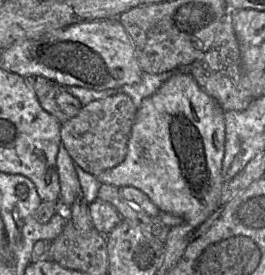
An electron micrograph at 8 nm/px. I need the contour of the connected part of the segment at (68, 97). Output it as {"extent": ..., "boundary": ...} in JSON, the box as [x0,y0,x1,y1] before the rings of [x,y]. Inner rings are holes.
{"extent":[25,76,83,123],"boundary":[[[42,76],[25,77],[34,90],[39,103],[61,123],[76,116],[83,107],[81,102],[67,89]]]}

